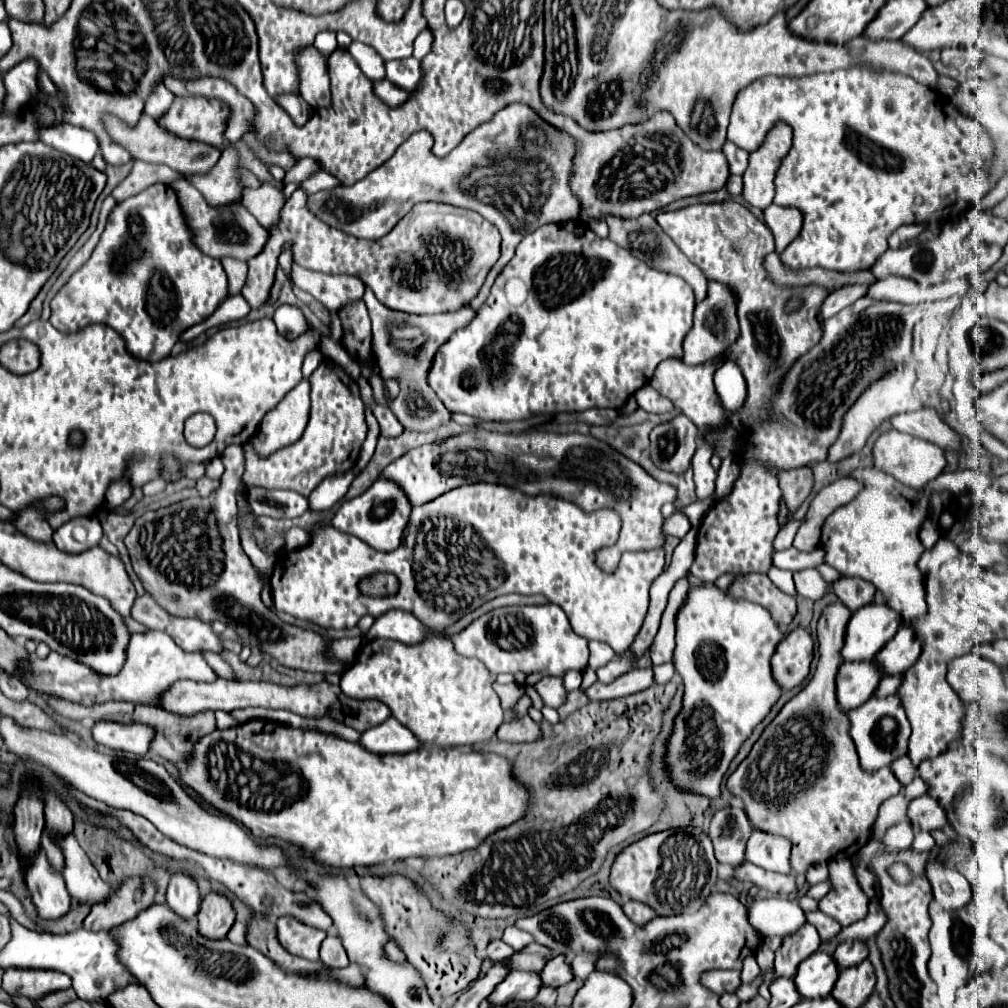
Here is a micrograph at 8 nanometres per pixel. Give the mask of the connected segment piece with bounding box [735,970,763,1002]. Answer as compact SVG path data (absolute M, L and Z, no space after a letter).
M761 970L759 975L751 984L741 985L736 990L735 994L740 999L740 1001L746 1002L758 994L758 988L763 983L762 975L763 975L763 972Z

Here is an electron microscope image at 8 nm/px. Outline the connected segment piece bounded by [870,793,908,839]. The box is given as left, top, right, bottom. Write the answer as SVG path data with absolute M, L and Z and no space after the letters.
M904 793L888 799L882 807L880 807L880 815L872 827L872 837L870 839L882 839L884 833L888 831L888 827L900 823L904 819L904 813L906 813L906 807L908 807L908 801L904 797Z

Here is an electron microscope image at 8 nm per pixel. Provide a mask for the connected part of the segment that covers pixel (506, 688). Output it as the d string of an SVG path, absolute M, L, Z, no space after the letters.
M494 681L494 691L498 693L498 697L500 697L500 701L502 701L506 719L514 719L514 713L510 713L510 711L512 711L512 705L520 699L520 685L518 685L518 683L500 685L500 683Z

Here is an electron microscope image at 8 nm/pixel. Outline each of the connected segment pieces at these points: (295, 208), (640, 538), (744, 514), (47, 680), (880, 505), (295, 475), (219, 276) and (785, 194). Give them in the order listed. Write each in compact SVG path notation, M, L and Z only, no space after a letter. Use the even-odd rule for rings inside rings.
M296 191L296 195L286 201L280 223L270 231L270 239L264 251L248 261L250 269L242 297L250 303L252 309L260 309L270 299L270 289L274 285L274 275L278 269L278 257L286 243L292 243L292 259L300 267L328 275L354 275L374 291L376 299L382 305L410 315L448 313L468 305L478 295L486 275L500 257L500 233L496 233L496 227L490 221L480 219L478 213L468 209L444 203L418 203L406 217L400 219L400 223L396 223L396 227L388 235L370 241L352 237L340 229L326 225L316 215L310 215L304 191ZM426 235L444 235L452 241L460 239L468 243L472 257L466 261L460 277L448 279L436 273L434 263L426 253L424 257L418 257L416 265L416 251L428 251Z
M472 431L472 433L460 433L450 437L442 445L422 445L418 447L418 453L406 453L404 463L396 467L396 461L390 463L382 477L396 481L408 495L412 505L424 505L438 495L444 495L456 487L470 485L470 483L496 483L496 485L508 485L512 489L518 489L524 495L552 495L562 497L574 505L578 505L584 513L592 513L598 509L612 509L622 519L622 531L618 539L620 551L642 551L642 549L656 549L664 545L662 539L662 505L668 501L676 501L676 487L668 483L656 481L652 475L648 475L638 463L630 461L610 445L606 445L600 439L594 439L592 435L580 435L580 433L550 433L550 431L530 431L520 435L502 435L502 433L488 433L488 431Z
M866 297L854 301L844 307L838 315L824 319L823 335L820 343L812 347L806 355L802 355L794 367L784 377L780 391L774 397L774 421L764 421L760 429L746 437L748 441L748 459L742 459L740 479L736 481L734 491L720 501L702 521L698 533L700 543L696 543L696 559L690 567L690 573L704 583L714 583L724 573L766 573L772 567L772 541L780 531L778 525L778 505L782 499L782 491L774 477L774 469L796 469L806 467L816 461L824 461L828 457L828 447L836 441L840 433L840 423L844 413L852 407L852 403L864 393L864 389L880 379L884 373L892 371L894 363L904 363L912 359L912 327L926 315L926 307L920 305L904 305L894 301L868 301Z
M148 631L146 635L138 633L132 635L128 647L128 659L122 671L114 677L102 677L92 669L88 669L86 665L52 651L46 659L32 657L32 663L24 679L30 685L34 685L38 695L54 695L82 705L96 705L106 701L132 701L132 703L154 705L174 681L194 679L212 683L216 681L216 673L210 669L210 665L204 661L200 653L184 653L180 647L176 647L176 643L172 643L168 635L160 631Z
M858 467L850 477L856 477L862 483L862 491L826 519L820 537L820 547L826 553L824 563L846 577L860 577L872 583L906 623L926 615L924 575L916 567L924 553L918 535L928 519L928 507L922 503L920 491L874 467Z
M328 361L320 363L320 367L318 367L318 369L312 373L310 383L312 383L312 411L310 411L310 421L308 421L308 427L306 427L304 435L302 435L302 437L300 437L296 443L292 443L292 445L288 445L288 447L284 447L284 449L280 449L280 451L276 451L276 453L268 455L268 457L260 457L260 455L258 455L258 453L256 453L254 450L251 442L247 442L243 445L245 456L243 483L247 487L264 487L264 489L292 489L292 491L298 491L298 493L302 493L302 495L310 495L310 493L312 493L312 491L314 491L314 489L320 485L320 481L322 481L322 479L326 479L326 477L330 477L330 475L334 475L334 473L340 473L340 471L350 469L350 467L354 465L354 457L358 459L360 443L364 443L364 439L366 439L366 431L368 431L366 419L364 419L364 403L362 403L362 399L360 399L358 385L356 385L356 383L354 383L350 377L346 377L346 375L344 375L344 371L340 369L340 365L334 365L334 363L328 363Z
M155 184L148 189L144 189L140 195L134 195L122 203L118 203L112 213L108 215L108 223L106 223L106 229L104 233L100 235L100 241L92 253L92 257L70 277L70 281L56 293L56 297L50 301L50 307L52 307L52 317L50 317L50 323L62 331L62 333L76 333L92 323L102 323L102 325L108 325L112 327L126 343L126 351L136 357L136 359L144 359L144 361L150 361L150 363L156 363L156 361L162 361L164 357L170 355L174 343L178 341L180 333L186 331L188 327L196 325L196 323L202 323L206 317L210 317L214 313L214 309L226 299L226 275L222 271L222 265L218 259L212 259L208 255L204 255L202 251L198 251L198 247L192 243L192 233L188 229L188 225L184 225L184 215L179 206L178 198L174 190L169 185Z
M860 65L834 73L816 73L812 77L758 79L738 93L728 139L740 149L758 149L776 121L786 121L794 133L790 155L776 173L774 197L776 205L796 207L804 215L800 235L780 255L788 267L822 267L832 271L870 269L886 251L886 239L900 225L960 219L970 205L980 203L994 189L996 181L990 165L996 149L990 135L976 119L960 113L948 99L946 103L942 99L946 97L918 85L906 75L872 71Z

